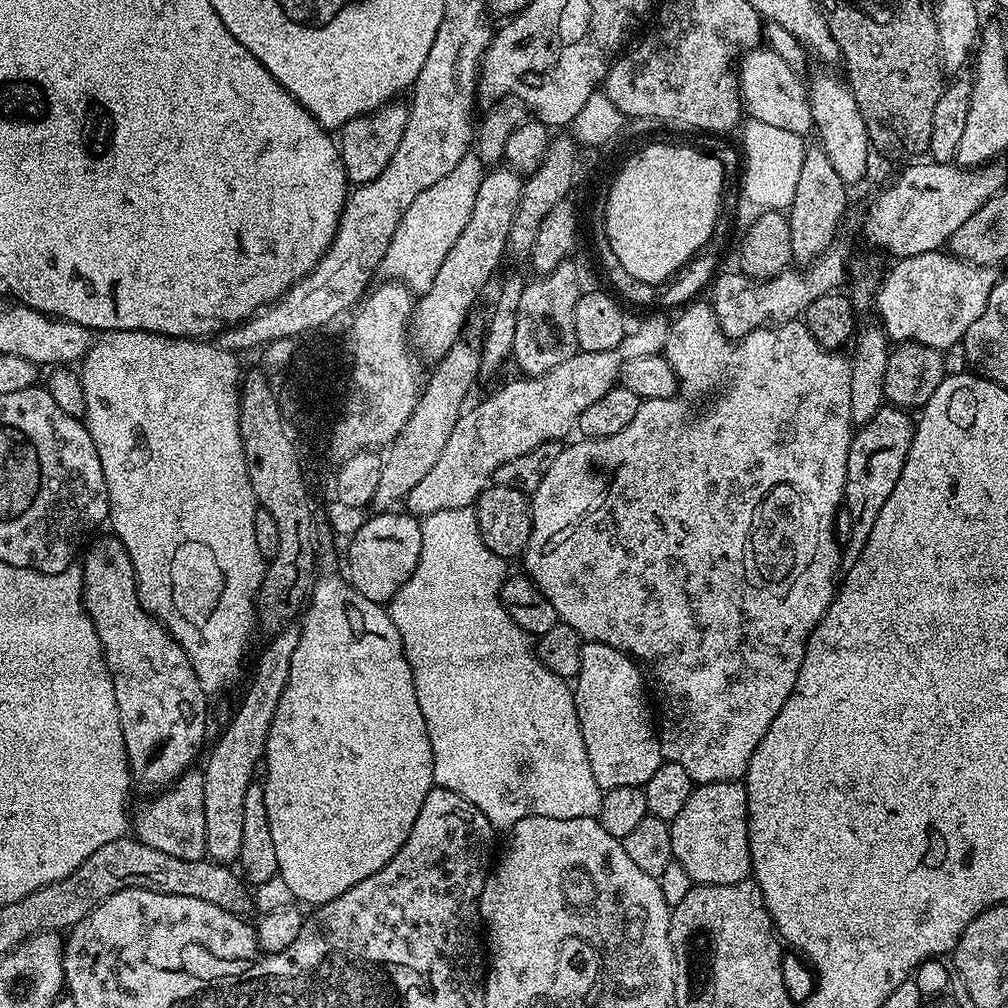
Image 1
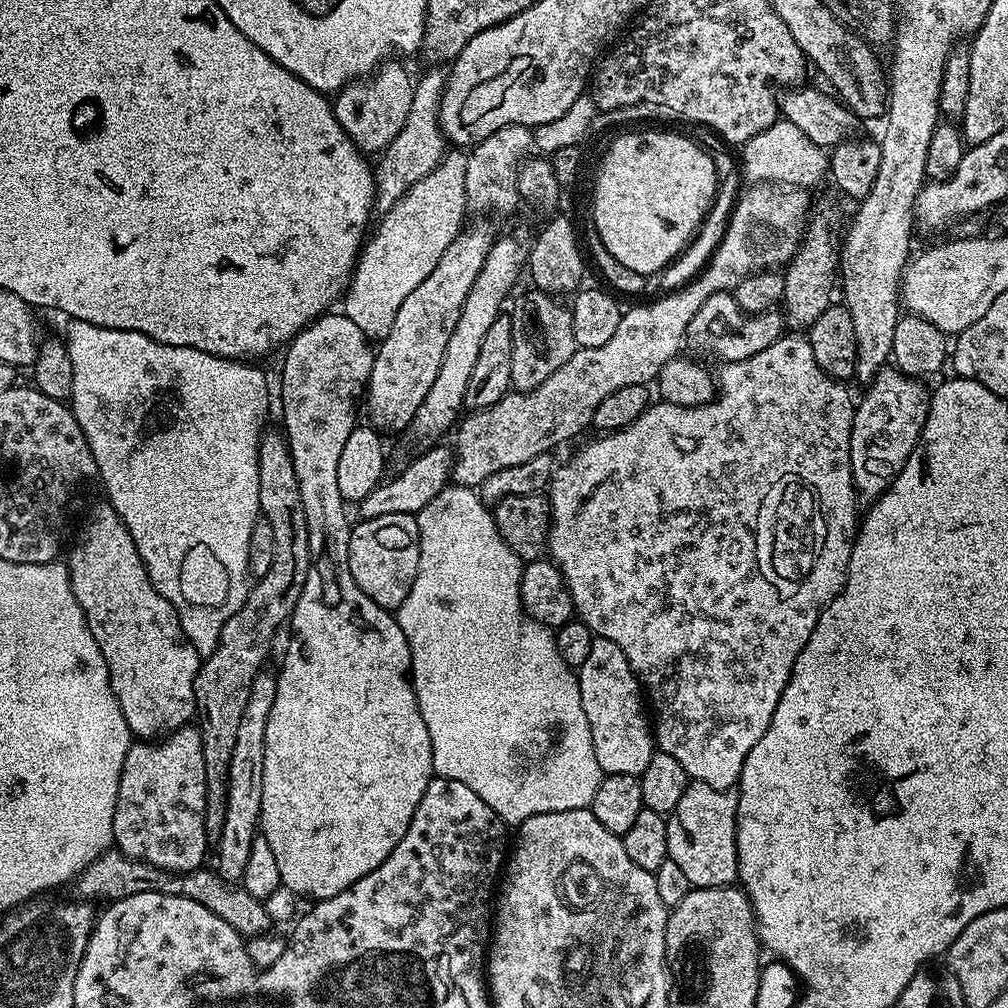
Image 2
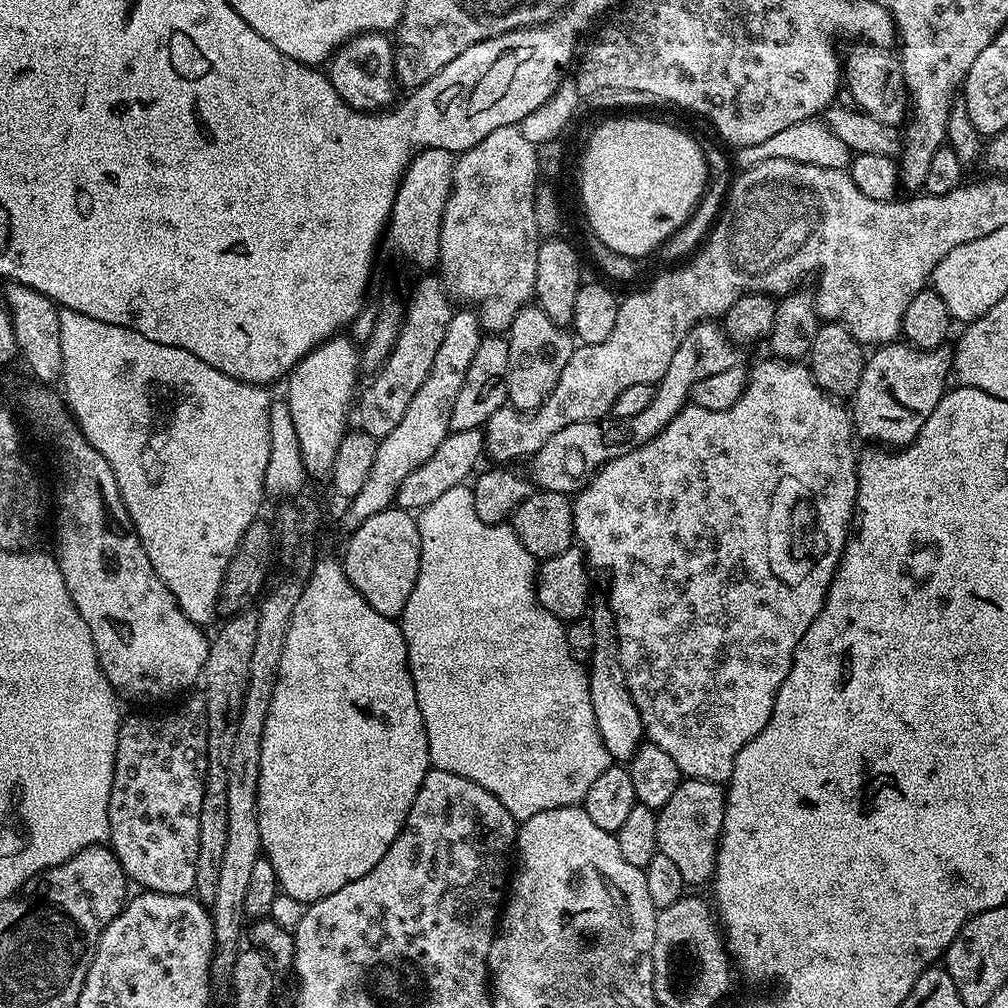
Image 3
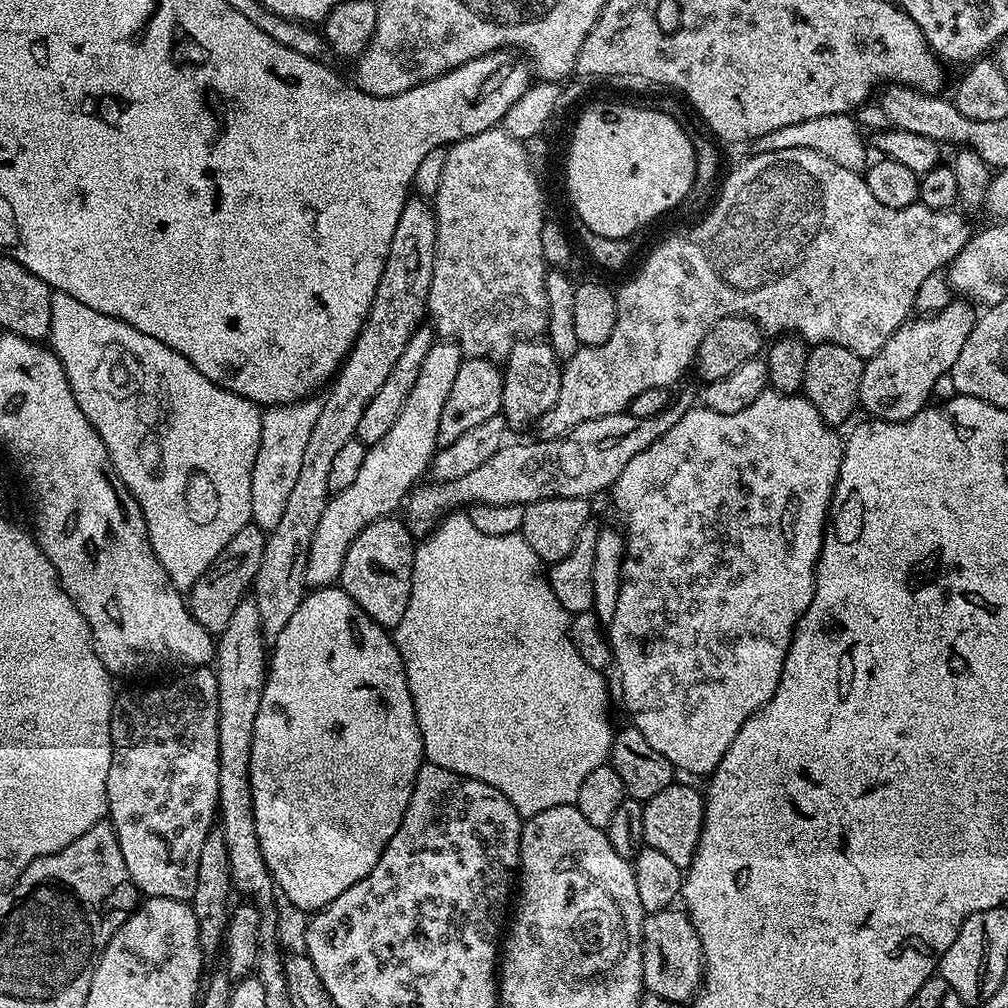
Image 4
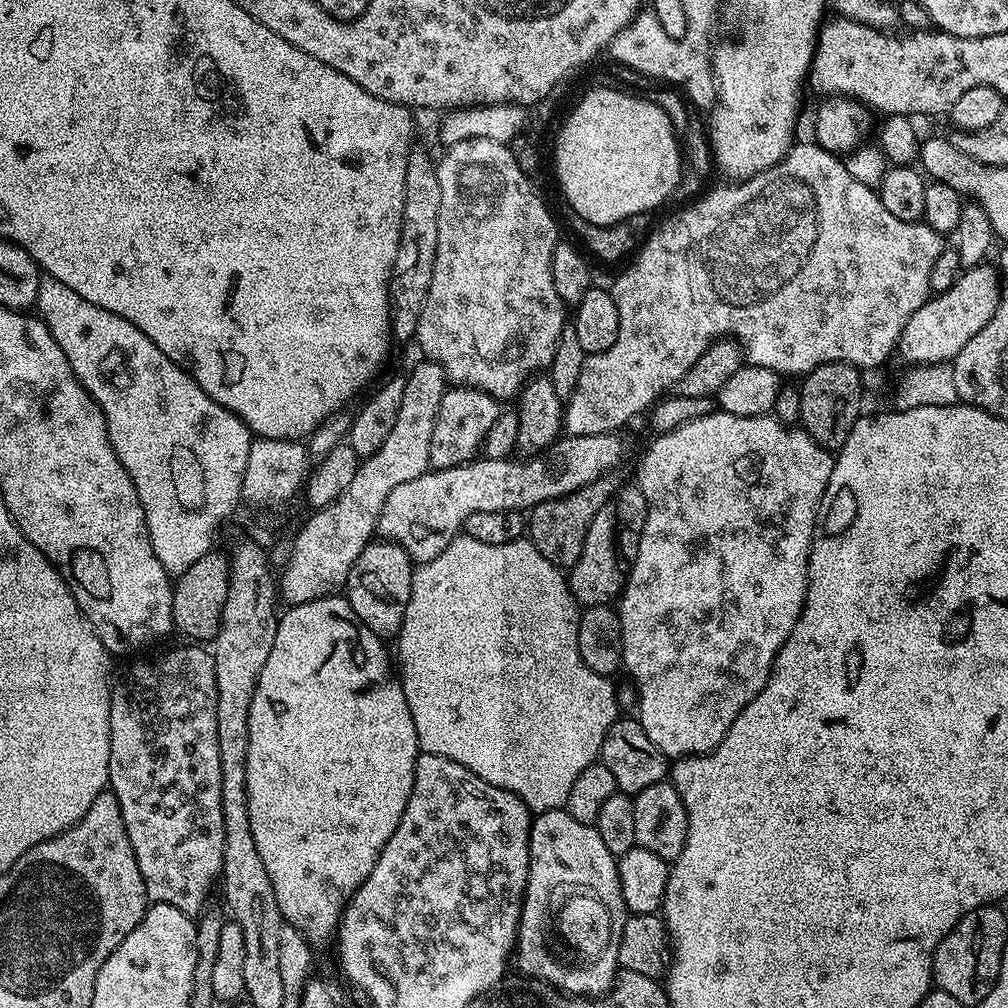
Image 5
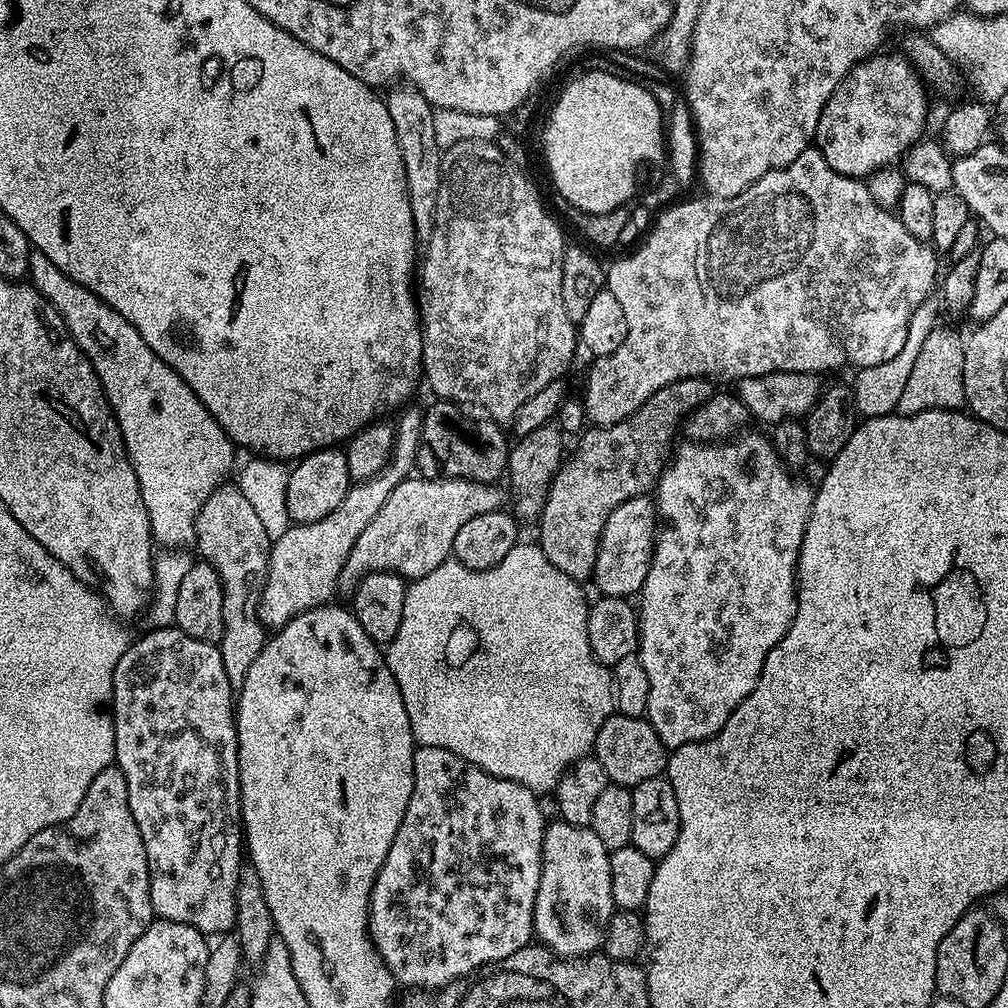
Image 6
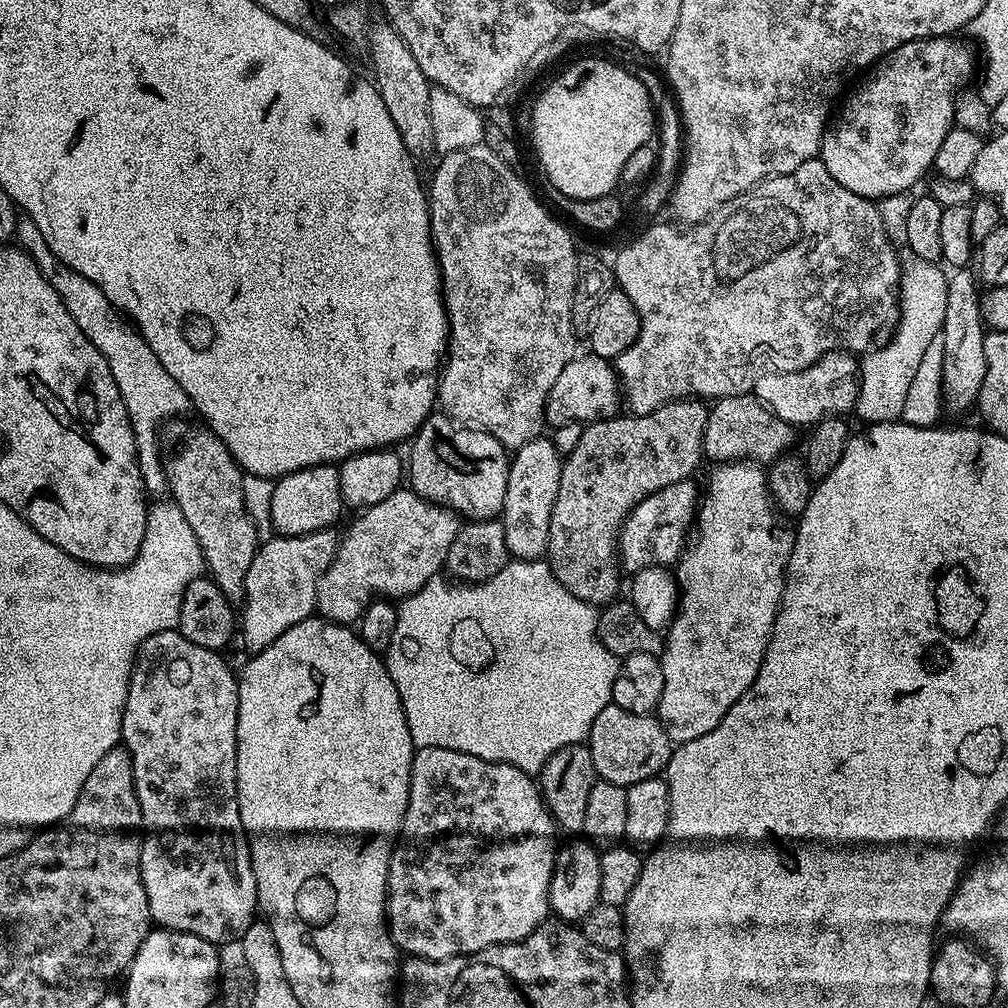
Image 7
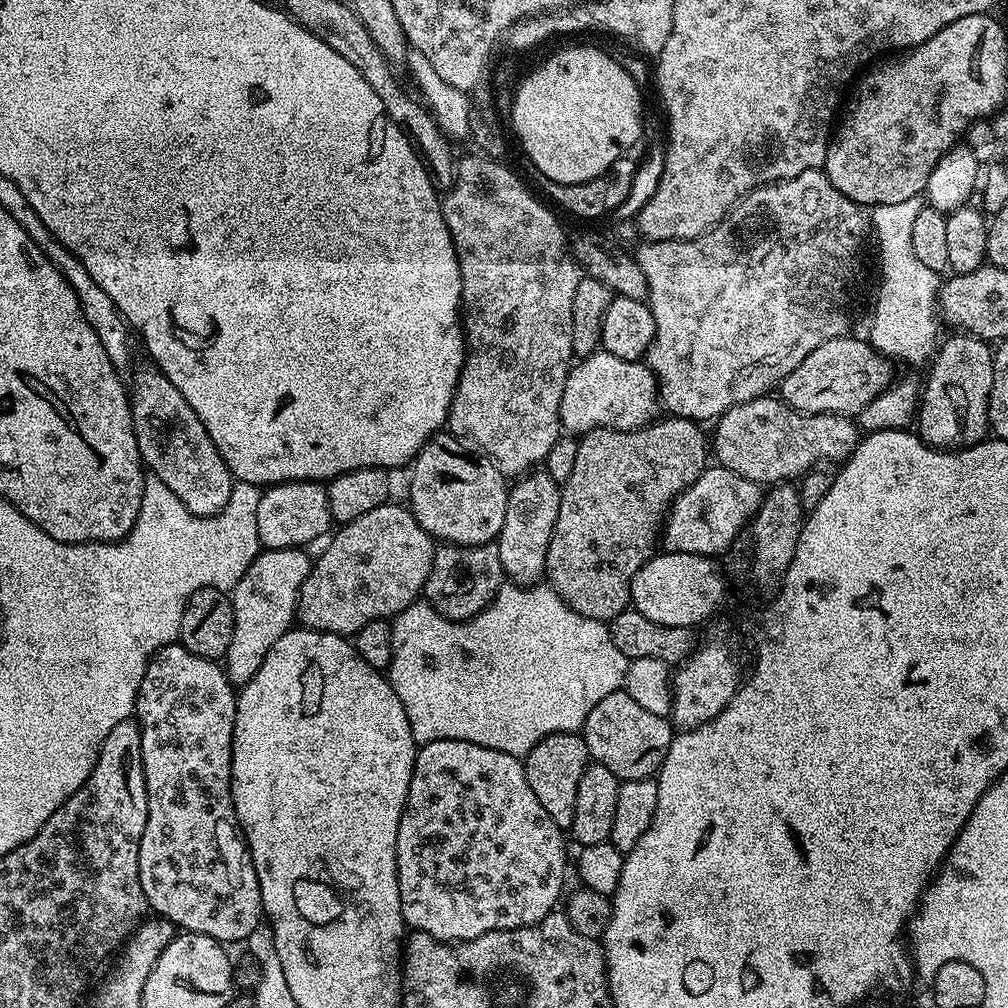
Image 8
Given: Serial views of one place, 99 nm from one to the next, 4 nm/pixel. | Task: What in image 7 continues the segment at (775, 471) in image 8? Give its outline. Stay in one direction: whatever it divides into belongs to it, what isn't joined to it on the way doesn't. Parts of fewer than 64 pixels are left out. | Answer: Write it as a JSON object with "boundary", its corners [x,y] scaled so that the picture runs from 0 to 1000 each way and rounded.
{"boundary":[[[749,392],[717,393],[703,404],[698,428],[698,452],[706,458],[745,456],[755,462],[765,461],[779,451],[786,440],[787,422],[776,419],[755,401]]]}

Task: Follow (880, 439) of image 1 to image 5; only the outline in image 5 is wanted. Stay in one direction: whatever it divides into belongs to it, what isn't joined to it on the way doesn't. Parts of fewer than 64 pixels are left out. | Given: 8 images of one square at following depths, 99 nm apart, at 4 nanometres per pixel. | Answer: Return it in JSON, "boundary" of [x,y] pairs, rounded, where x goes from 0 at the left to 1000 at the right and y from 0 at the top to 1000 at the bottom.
{"boundary":[[[982,262],[955,267],[942,288],[928,291],[901,316],[891,342],[891,353],[898,357],[898,362],[939,361],[947,357],[950,347],[986,315],[986,308],[990,308],[994,297],[994,279],[991,269]]]}

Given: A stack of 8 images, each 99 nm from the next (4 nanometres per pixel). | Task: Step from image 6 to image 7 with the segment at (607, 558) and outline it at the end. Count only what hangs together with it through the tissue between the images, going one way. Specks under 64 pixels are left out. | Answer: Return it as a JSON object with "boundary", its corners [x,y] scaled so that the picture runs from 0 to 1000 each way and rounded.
{"boundary":[[[686,475],[674,476],[637,494],[619,515],[613,537],[613,559],[620,568],[670,561],[685,535],[692,507],[692,484]]]}

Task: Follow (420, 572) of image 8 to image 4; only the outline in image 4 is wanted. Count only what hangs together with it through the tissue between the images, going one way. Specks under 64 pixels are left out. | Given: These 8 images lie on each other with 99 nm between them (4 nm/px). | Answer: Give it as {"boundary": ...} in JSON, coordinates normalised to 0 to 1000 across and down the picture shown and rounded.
{"boundary":[[[679,389],[672,397],[670,394],[657,411],[649,411],[649,415],[629,415],[624,409],[614,409],[577,419],[563,432],[549,437],[537,435],[525,440],[501,439],[486,458],[474,462],[474,466],[466,466],[466,470],[458,470],[446,478],[424,478],[410,484],[403,497],[405,524],[410,533],[420,534],[431,527],[445,508],[466,500],[523,502],[546,494],[587,494],[590,488],[602,489],[611,479],[613,470],[621,466],[621,458],[625,458],[629,450],[641,446],[641,442],[649,442],[649,438],[653,438],[653,435],[657,435],[657,431],[661,431],[661,427],[688,403],[686,391]]]}

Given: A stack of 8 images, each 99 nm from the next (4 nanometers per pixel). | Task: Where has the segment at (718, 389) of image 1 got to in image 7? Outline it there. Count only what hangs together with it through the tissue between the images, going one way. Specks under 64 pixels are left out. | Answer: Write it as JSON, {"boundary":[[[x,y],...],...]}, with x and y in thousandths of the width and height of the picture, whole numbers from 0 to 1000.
{"boundary":[[[745,456],[714,458],[707,464],[710,465],[703,470],[702,481],[696,484],[692,496],[688,527],[669,561],[673,602],[653,648],[658,670],[653,713],[668,739],[688,736],[688,732],[704,728],[752,673],[774,604],[778,569],[786,549],[788,528],[785,523],[770,520],[772,508],[762,489],[759,465]]]}

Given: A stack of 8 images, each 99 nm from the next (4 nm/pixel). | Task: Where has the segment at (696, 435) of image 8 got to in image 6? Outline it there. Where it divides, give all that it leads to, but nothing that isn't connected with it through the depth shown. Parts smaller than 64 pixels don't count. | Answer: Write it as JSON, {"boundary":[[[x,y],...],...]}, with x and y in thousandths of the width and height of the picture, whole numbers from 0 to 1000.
{"boundary":[[[700,373],[665,379],[665,383],[657,383],[653,391],[646,393],[617,419],[600,425],[584,424],[574,434],[571,449],[568,452],[566,449],[548,473],[544,493],[534,513],[534,539],[554,566],[572,577],[586,572],[601,514],[609,510],[609,502],[617,502],[617,498],[650,485],[668,447],[667,436],[671,429],[673,433],[673,423],[708,392],[706,381],[707,378]]]}

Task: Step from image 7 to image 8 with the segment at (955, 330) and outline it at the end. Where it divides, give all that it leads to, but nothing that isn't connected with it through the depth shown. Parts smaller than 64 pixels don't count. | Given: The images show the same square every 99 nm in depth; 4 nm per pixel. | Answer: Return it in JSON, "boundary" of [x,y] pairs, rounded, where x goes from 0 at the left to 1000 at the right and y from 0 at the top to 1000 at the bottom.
{"boundary":[[[944,331],[938,341],[936,338],[930,344],[921,378],[915,381],[911,412],[907,418],[913,436],[921,443],[960,444],[981,432],[980,392],[986,383],[985,356],[981,338],[959,331]]]}

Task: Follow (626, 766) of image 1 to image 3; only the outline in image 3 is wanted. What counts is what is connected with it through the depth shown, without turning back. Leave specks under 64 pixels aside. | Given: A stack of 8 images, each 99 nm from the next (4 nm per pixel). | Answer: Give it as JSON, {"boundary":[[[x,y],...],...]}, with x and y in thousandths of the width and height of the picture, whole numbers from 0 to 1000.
{"boundary":[[[595,593],[595,595],[588,594],[586,596],[585,614],[589,625],[589,641],[586,652],[581,659],[581,666],[585,681],[585,697],[589,699],[589,716],[593,716],[593,728],[597,728],[597,740],[601,740],[604,751],[611,756],[622,756],[635,743],[635,739],[640,737],[641,731],[637,712],[633,708],[633,700],[629,700],[629,692],[623,684],[619,662],[615,656],[615,642],[611,632],[611,614],[602,594]]]}

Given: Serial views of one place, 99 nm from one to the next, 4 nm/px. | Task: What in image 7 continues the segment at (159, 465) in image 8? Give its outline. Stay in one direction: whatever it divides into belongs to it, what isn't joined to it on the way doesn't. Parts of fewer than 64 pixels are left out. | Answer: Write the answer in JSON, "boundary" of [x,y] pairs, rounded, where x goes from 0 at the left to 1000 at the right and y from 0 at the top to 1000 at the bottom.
{"boundary":[[[172,415],[162,422],[161,437],[164,441],[175,444],[175,448],[166,449],[163,456],[163,475],[166,487],[171,487],[170,495],[181,506],[181,514],[188,518],[188,526],[192,526],[192,534],[196,534],[196,542],[202,548],[202,563],[205,570],[224,589],[226,596],[232,601],[242,598],[242,574],[244,565],[248,565],[248,558],[252,558],[252,550],[256,543],[254,523],[250,515],[242,507],[242,474],[243,469],[235,460],[228,446],[207,429],[205,424],[193,425],[185,421],[181,415]]]}

